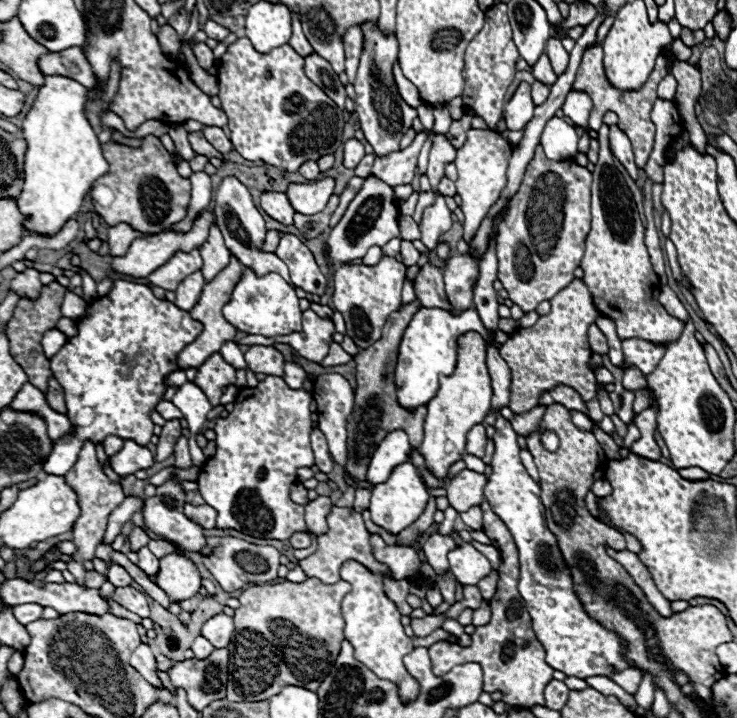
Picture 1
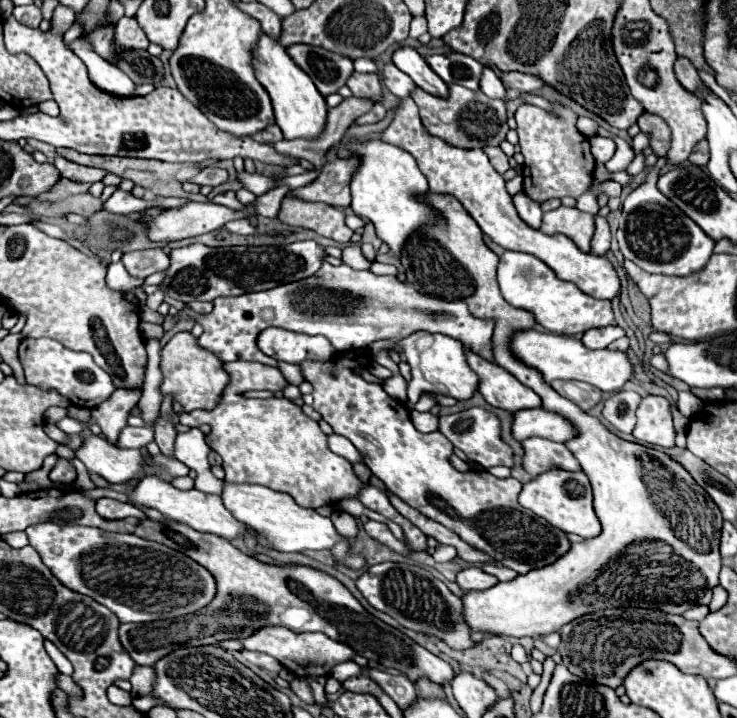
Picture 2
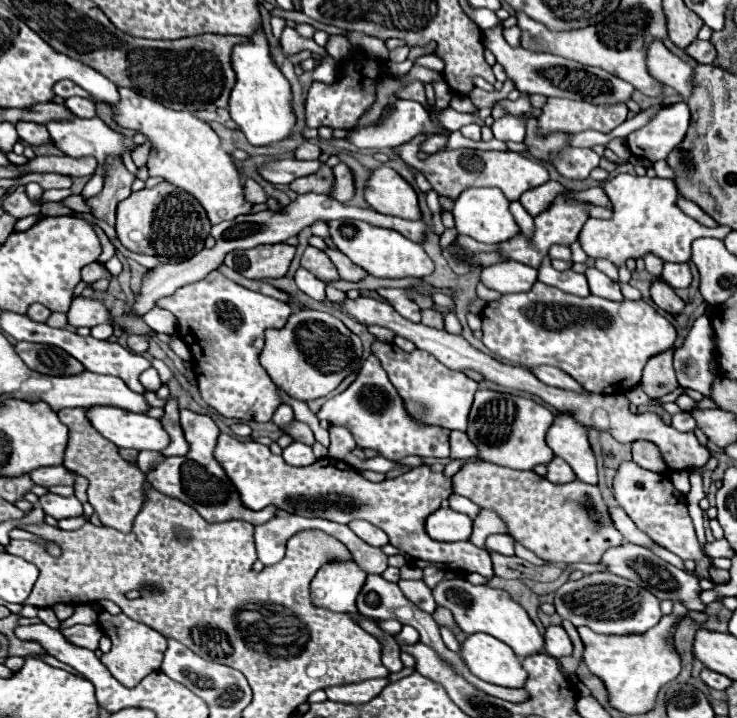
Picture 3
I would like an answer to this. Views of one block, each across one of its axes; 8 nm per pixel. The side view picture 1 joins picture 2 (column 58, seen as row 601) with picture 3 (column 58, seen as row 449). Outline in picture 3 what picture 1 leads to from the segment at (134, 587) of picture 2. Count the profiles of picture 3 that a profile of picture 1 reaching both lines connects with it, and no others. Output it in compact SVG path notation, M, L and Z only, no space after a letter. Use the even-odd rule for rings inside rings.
M46 494L40 498L40 506L48 516L54 516L56 520L70 518L70 516L80 516L82 514L82 502L76 496L64 498L58 494Z

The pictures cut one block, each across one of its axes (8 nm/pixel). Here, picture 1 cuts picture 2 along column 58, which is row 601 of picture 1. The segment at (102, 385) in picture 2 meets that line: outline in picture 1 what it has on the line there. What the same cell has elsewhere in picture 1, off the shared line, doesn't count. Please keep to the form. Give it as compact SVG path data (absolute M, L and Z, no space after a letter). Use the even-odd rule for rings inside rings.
M352 560L344 562L340 570L340 578L352 586L352 592L342 600L342 616L344 616L344 634L346 640L352 642L354 654L358 662L364 662L368 670L372 670L378 678L400 684L400 690L406 696L418 696L418 682L406 672L402 658L414 648L412 638L404 634L404 626L400 624L400 612L392 600L386 598L382 586L382 574L368 570L364 564Z

